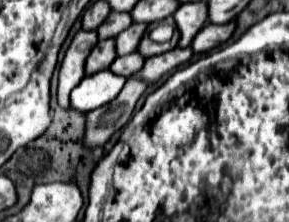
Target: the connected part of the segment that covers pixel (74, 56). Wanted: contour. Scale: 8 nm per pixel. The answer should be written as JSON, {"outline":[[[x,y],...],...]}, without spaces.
{"outline":[[[79,31],[69,45],[65,59],[59,69],[59,89],[57,99],[61,107],[69,107],[69,93],[77,87],[77,83],[85,77],[85,59],[89,57],[91,49],[97,45],[99,37],[97,31]]]}

